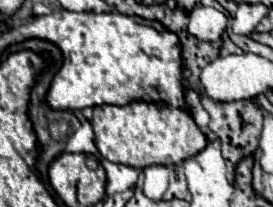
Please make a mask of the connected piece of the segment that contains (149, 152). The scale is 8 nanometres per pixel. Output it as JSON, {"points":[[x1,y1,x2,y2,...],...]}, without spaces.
{"points":[[131,102,127,106,95,106,91,126,99,154,109,162,119,162,133,168,147,168,157,164,177,166,209,144,207,136,199,130,187,110,167,104]]}

